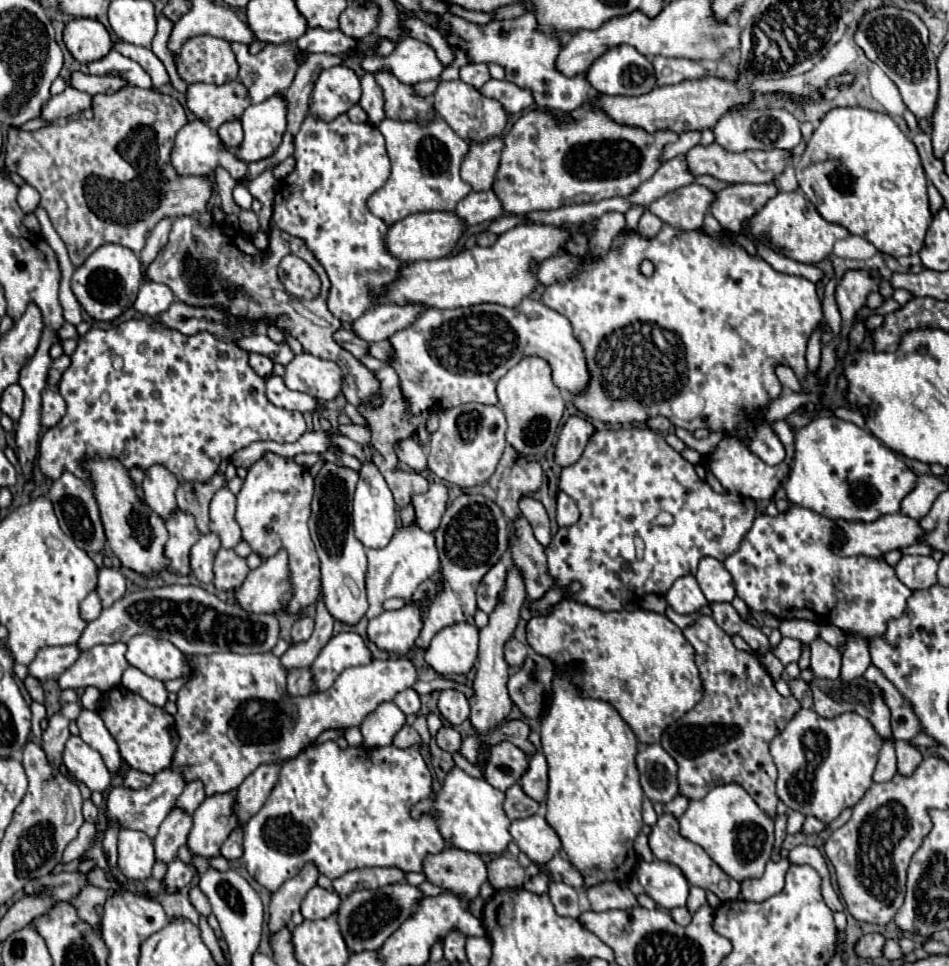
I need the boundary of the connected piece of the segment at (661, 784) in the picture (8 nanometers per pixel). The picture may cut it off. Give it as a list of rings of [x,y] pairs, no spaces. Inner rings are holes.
[[[660,743],[640,747],[636,765],[644,795],[652,803],[668,803],[678,795],[680,789],[676,781],[676,761],[662,749]]]

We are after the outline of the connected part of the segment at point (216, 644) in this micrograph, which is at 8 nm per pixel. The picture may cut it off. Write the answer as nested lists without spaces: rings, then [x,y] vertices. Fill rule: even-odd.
[[[172,585],[158,589],[140,589],[118,599],[100,617],[90,621],[78,639],[78,649],[86,651],[100,643],[128,641],[144,633],[174,643],[186,655],[210,655],[218,651],[266,653],[278,641],[278,621],[274,615],[248,613],[238,605],[228,605],[216,595],[194,585]]]

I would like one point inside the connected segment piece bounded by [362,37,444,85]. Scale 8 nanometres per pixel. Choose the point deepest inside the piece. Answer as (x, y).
(413, 61)

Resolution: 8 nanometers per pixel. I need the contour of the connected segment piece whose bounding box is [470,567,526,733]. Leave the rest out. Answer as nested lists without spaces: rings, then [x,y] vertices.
[[[512,567],[506,577],[506,589],[504,589],[504,601],[490,613],[490,623],[480,629],[480,649],[478,649],[478,663],[476,663],[476,679],[474,679],[474,697],[470,699],[470,723],[478,733],[488,733],[498,723],[504,721],[504,717],[512,709],[512,701],[506,693],[506,681],[508,681],[508,663],[504,659],[504,645],[512,637],[516,623],[518,623],[518,611],[526,601],[524,581],[522,575]]]

